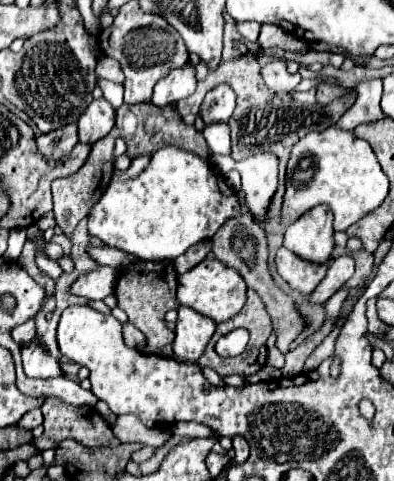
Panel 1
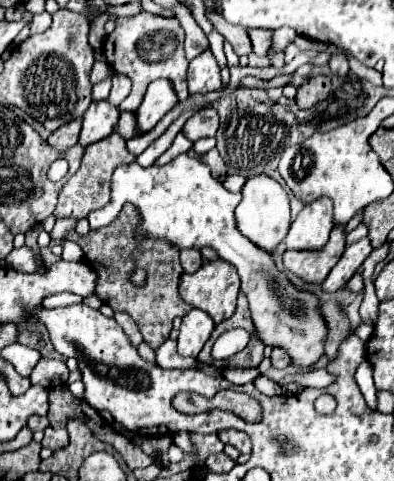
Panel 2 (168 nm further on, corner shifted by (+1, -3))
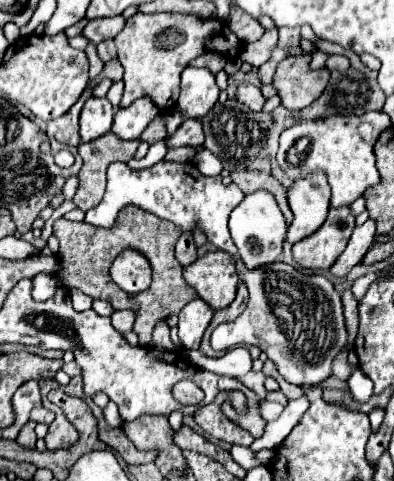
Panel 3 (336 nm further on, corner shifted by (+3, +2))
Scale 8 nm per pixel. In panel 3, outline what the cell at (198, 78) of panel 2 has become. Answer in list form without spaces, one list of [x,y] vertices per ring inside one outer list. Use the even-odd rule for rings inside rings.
[[[186,66],[182,70],[182,92],[178,98],[178,108],[186,118],[202,118],[208,108],[218,102],[220,88],[216,86],[216,78],[208,68]]]

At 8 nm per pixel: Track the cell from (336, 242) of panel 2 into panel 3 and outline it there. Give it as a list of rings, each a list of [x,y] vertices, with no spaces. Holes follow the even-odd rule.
[[[348,206],[330,208],[328,220],[312,236],[292,246],[294,260],[308,270],[328,270],[348,244],[354,230],[354,216]]]

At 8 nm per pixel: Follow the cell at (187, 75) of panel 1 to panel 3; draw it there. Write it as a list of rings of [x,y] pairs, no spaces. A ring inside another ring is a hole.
[[[144,96],[136,102],[132,102],[128,108],[118,108],[114,114],[114,126],[112,130],[124,138],[124,140],[136,140],[146,130],[146,126],[160,116],[160,108],[152,102],[152,98]]]

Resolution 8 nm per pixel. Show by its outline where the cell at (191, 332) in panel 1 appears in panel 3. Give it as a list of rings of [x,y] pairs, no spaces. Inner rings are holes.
[[[200,298],[192,300],[190,304],[186,304],[182,308],[182,312],[178,314],[178,336],[184,348],[188,350],[196,350],[200,346],[200,340],[212,320],[214,310]]]

